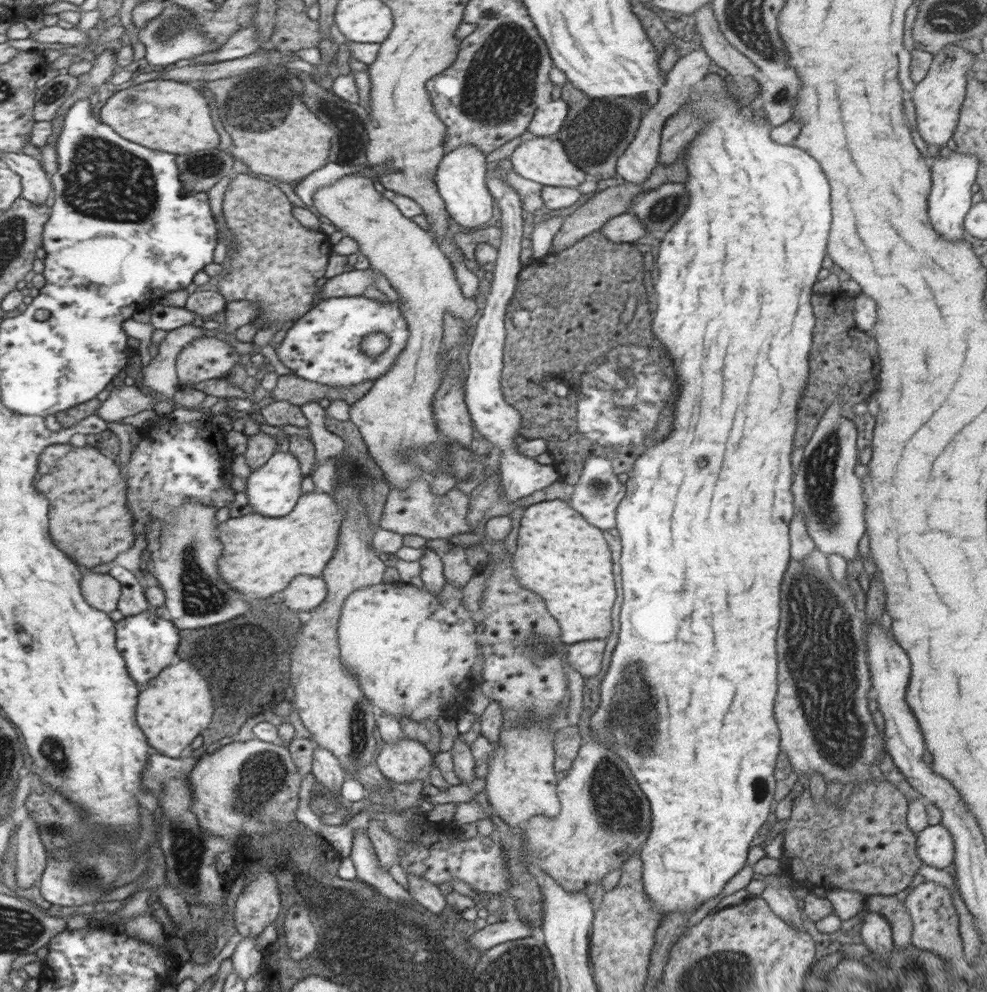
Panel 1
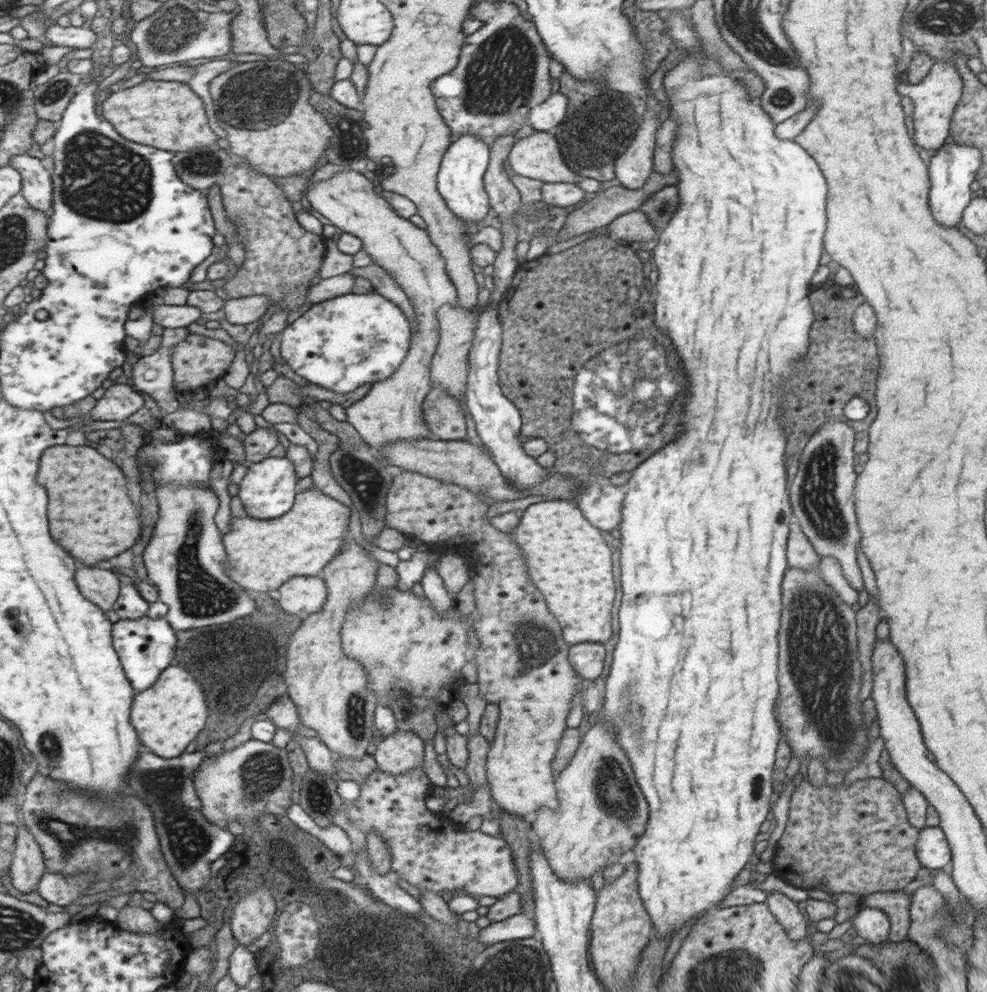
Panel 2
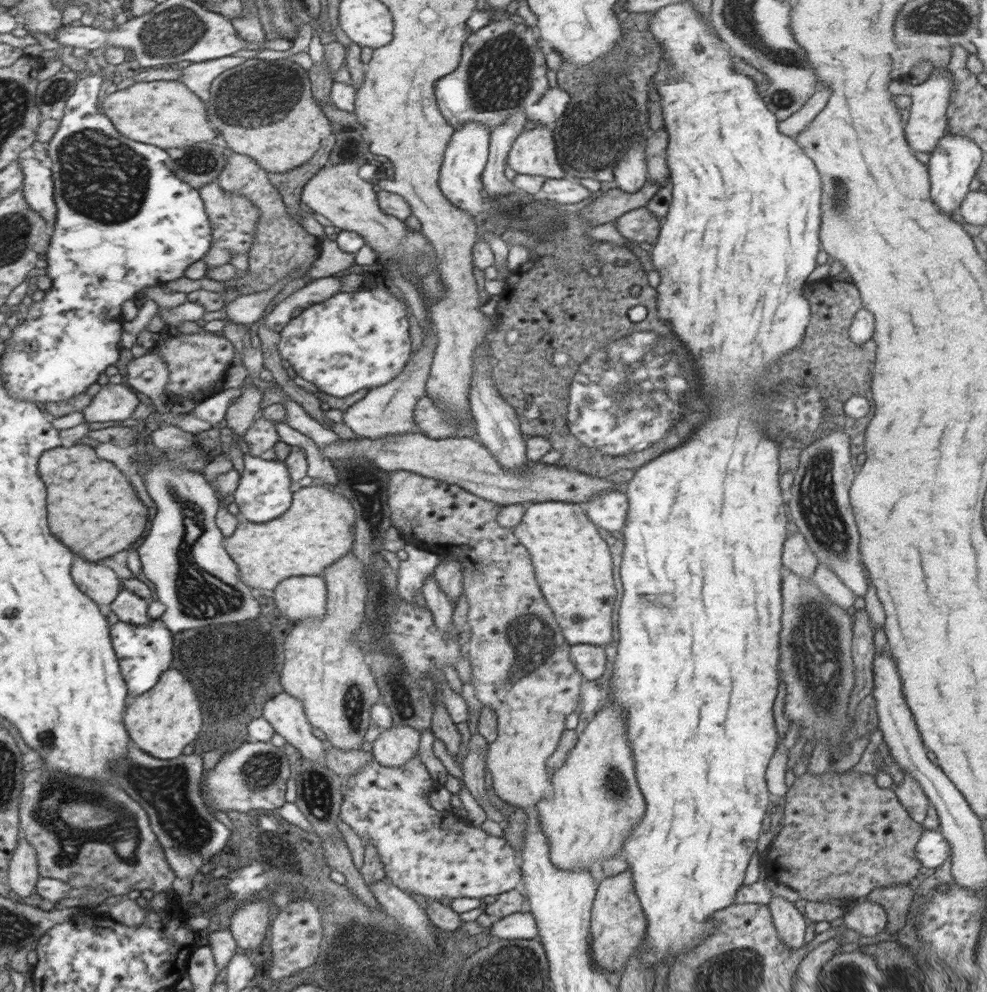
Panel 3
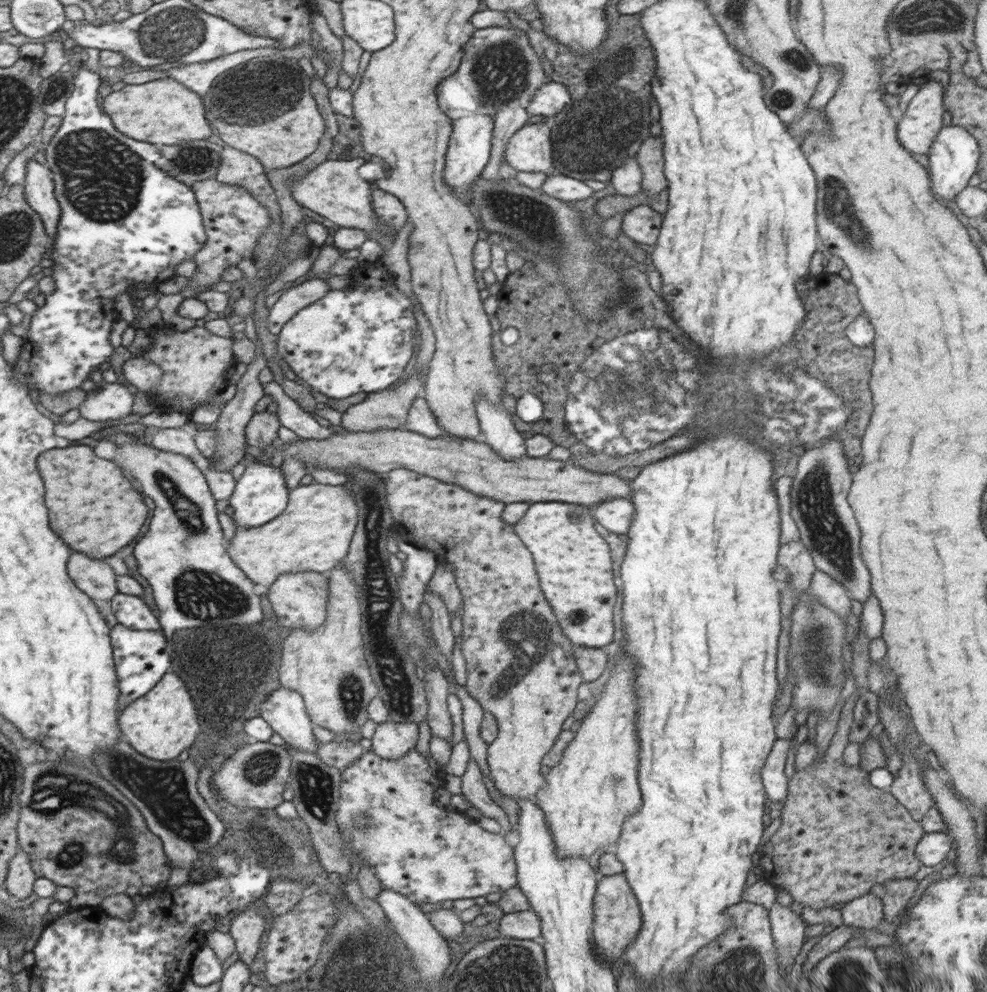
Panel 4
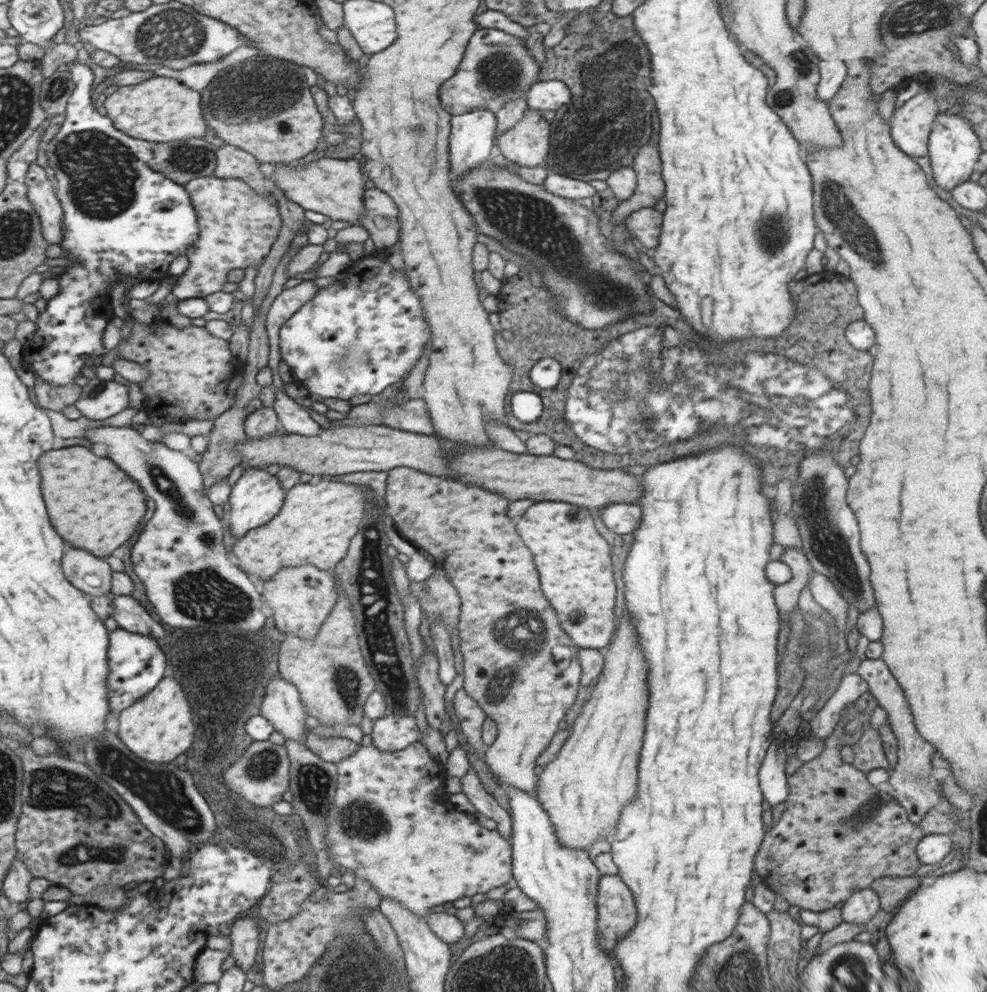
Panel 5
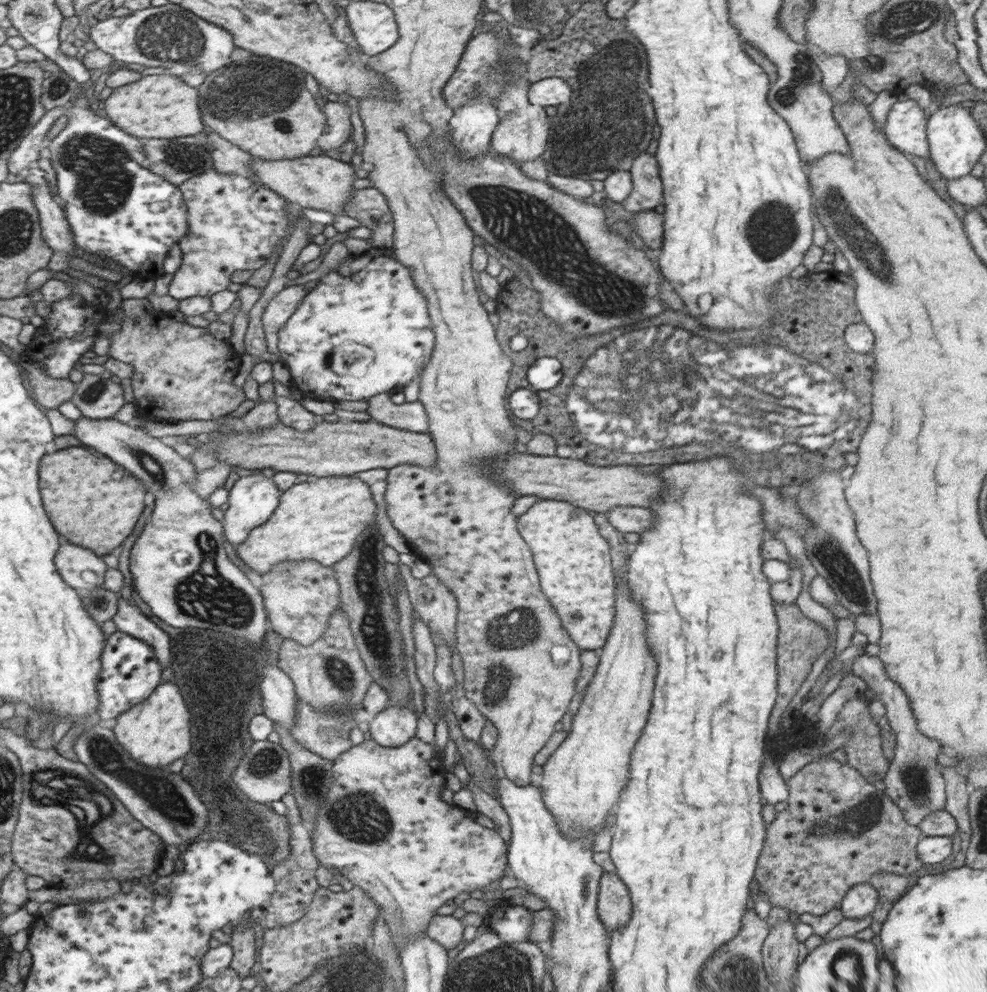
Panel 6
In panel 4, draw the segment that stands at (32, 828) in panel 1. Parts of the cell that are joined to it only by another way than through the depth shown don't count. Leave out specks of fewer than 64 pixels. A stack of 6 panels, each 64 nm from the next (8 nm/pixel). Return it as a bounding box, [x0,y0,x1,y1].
[5,850,37,901]

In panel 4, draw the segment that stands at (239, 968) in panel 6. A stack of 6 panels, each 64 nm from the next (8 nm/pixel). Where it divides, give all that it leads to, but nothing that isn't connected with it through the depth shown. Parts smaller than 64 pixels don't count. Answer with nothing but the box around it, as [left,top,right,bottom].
[229,906,266,966]

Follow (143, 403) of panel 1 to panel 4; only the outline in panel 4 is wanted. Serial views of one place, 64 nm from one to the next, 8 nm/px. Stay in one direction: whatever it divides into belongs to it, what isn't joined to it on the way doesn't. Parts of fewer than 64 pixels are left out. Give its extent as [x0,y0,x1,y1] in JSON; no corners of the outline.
[78,382,134,422]

